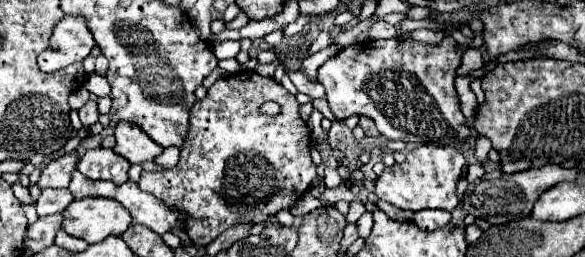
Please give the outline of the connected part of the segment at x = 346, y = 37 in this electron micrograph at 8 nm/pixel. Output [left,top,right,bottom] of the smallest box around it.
[330,16,374,50]

